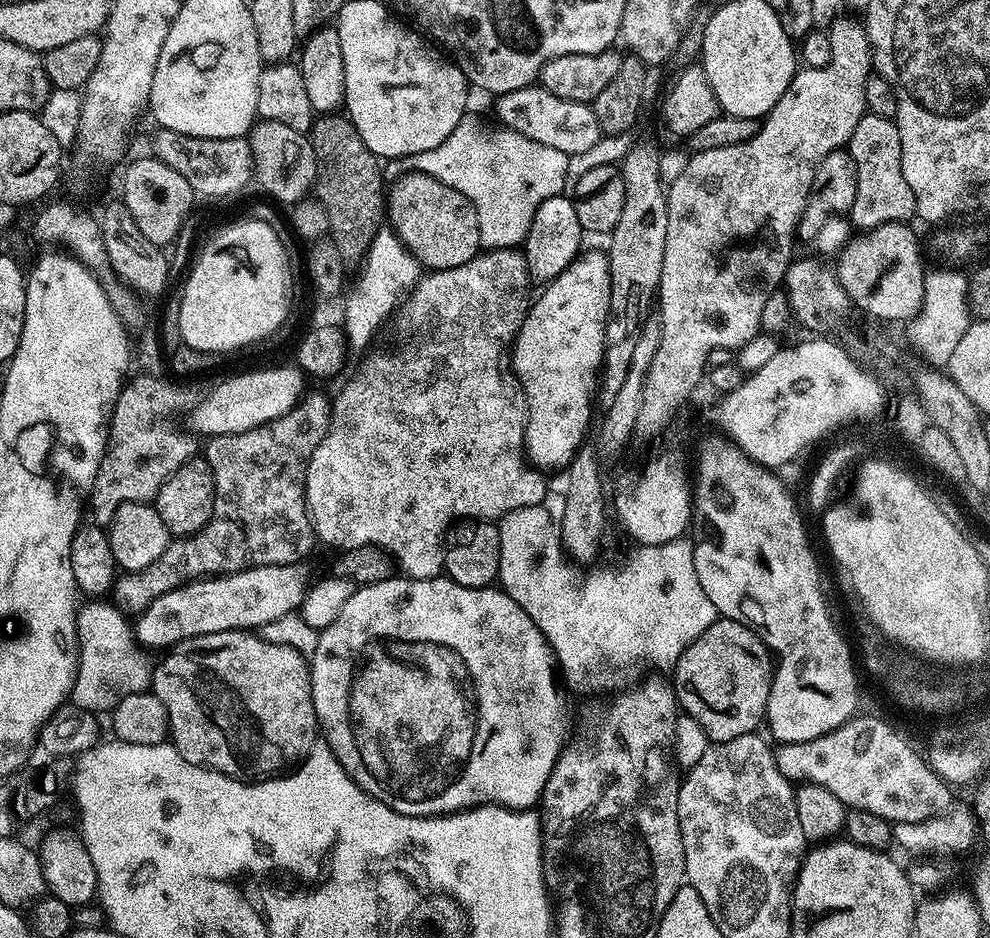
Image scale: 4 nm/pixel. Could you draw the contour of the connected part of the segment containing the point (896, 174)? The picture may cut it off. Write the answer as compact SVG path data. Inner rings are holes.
M865 114L858 126L854 126L854 134L849 138L846 149L857 166L857 193L850 211L851 223L857 229L867 230L878 224L888 224L891 220L907 221L908 215L911 217L915 213L916 203L910 186L906 186L906 178L902 178L902 138L898 138L895 119Z

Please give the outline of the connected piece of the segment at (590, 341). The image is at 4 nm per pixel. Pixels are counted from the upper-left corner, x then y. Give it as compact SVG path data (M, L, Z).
M585 249L541 292L516 332L510 355L528 403L523 451L537 469L564 470L585 443L593 423L592 400L594 404L604 363L604 335L610 304L607 253L601 249Z

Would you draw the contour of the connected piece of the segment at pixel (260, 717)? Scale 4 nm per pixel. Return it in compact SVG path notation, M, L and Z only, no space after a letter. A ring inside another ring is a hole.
M233 630L173 644L168 654L152 669L150 691L166 706L170 742L186 762L202 764L224 776L237 775L236 760L260 772L256 774L276 774L299 765L308 755L312 743L318 739L318 725L310 664L298 650L266 642L248 630Z

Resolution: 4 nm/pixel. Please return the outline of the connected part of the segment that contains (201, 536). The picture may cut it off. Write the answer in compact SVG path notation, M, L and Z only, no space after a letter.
M309 391L300 397L295 406L279 416L258 426L251 428L245 432L238 434L226 434L225 436L214 436L207 441L208 453L206 459L212 468L212 477L214 478L214 486L216 487L216 497L214 498L214 510L212 517L206 522L206 526L202 526L202 530L198 530L189 536L169 539L166 550L162 550L162 554L158 554L158 558L154 562L150 562L148 566L140 572L124 572L117 575L115 583L110 588L110 600L121 612L125 614L139 614L145 612L150 606L150 602L154 602L154 598L162 598L162 594L166 594L170 590L179 588L182 584L188 584L192 580L207 578L209 576L226 576L230 572L241 572L247 568L257 568L258 566L274 566L275 564L300 564L312 552L312 547L317 547L318 541L316 531L312 529L312 518L308 514L308 503L304 497L304 483L306 482L306 470L310 458L314 454L314 450L318 446L318 442L322 442L322 438L328 429L328 423L332 417L332 406L329 397L324 397L320 392Z

